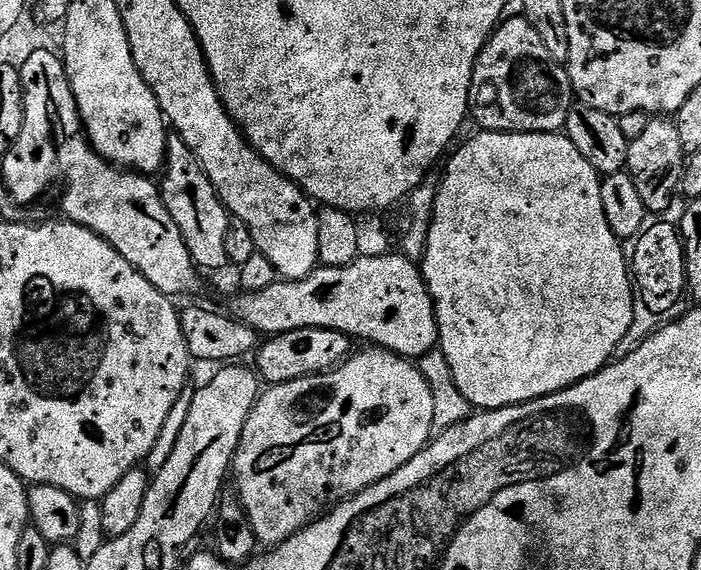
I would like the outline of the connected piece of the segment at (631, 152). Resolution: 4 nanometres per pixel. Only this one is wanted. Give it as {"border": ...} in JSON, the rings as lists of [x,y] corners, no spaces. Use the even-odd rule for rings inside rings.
{"border":[[[652,118],[646,130],[629,143],[626,171],[642,197],[642,206],[646,206],[649,213],[664,211],[674,202],[680,192],[685,159],[682,138],[678,138],[676,121],[672,118]]]}

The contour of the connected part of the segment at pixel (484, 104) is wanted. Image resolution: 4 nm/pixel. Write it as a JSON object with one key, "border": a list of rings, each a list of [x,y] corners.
{"border":[[[522,14],[509,15],[496,25],[492,37],[478,54],[472,85],[468,95],[468,110],[471,119],[485,132],[560,132],[568,120],[568,112],[574,107],[572,83],[568,69],[552,57],[542,43],[538,30]]]}

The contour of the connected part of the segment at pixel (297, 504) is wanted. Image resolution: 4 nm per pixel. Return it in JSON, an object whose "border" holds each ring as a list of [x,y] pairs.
{"border":[[[361,348],[364,349],[353,351],[331,372],[271,385],[257,400],[236,447],[234,488],[261,545],[286,542],[329,508],[406,466],[433,439],[434,394],[430,394],[419,367],[385,348]]]}

